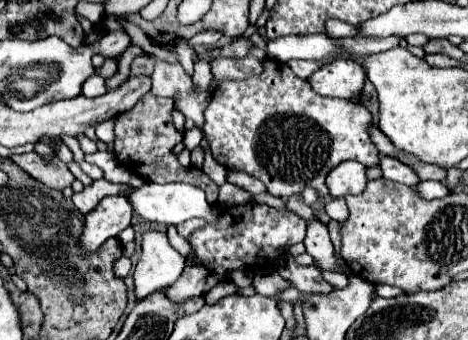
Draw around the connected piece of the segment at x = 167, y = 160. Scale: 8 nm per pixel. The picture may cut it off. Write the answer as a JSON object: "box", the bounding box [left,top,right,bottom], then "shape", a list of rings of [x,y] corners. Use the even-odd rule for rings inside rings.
{"box":[114,93,217,205],"shape":[[[145,93],[137,105],[121,115],[115,117],[115,141],[114,153],[119,159],[121,165],[133,169],[135,173],[139,173],[145,181],[157,181],[157,183],[165,183],[165,181],[183,181],[183,183],[191,183],[199,189],[203,189],[207,193],[207,201],[211,205],[217,203],[217,185],[197,167],[183,167],[177,157],[171,153],[173,145],[181,143],[183,135],[175,131],[173,121],[171,121],[171,111],[173,111],[173,101],[171,99],[161,99],[155,97],[153,93]],[[127,119],[133,119],[133,123],[127,123]]]}

